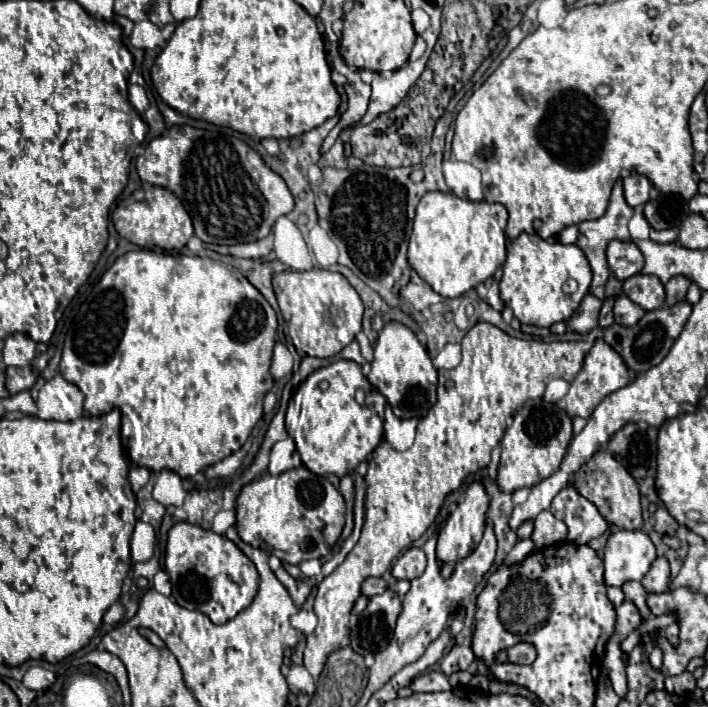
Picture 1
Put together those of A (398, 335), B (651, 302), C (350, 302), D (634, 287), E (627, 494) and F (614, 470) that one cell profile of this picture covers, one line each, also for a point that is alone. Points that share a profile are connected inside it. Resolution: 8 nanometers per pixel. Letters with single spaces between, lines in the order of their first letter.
A
B D
C
E F

